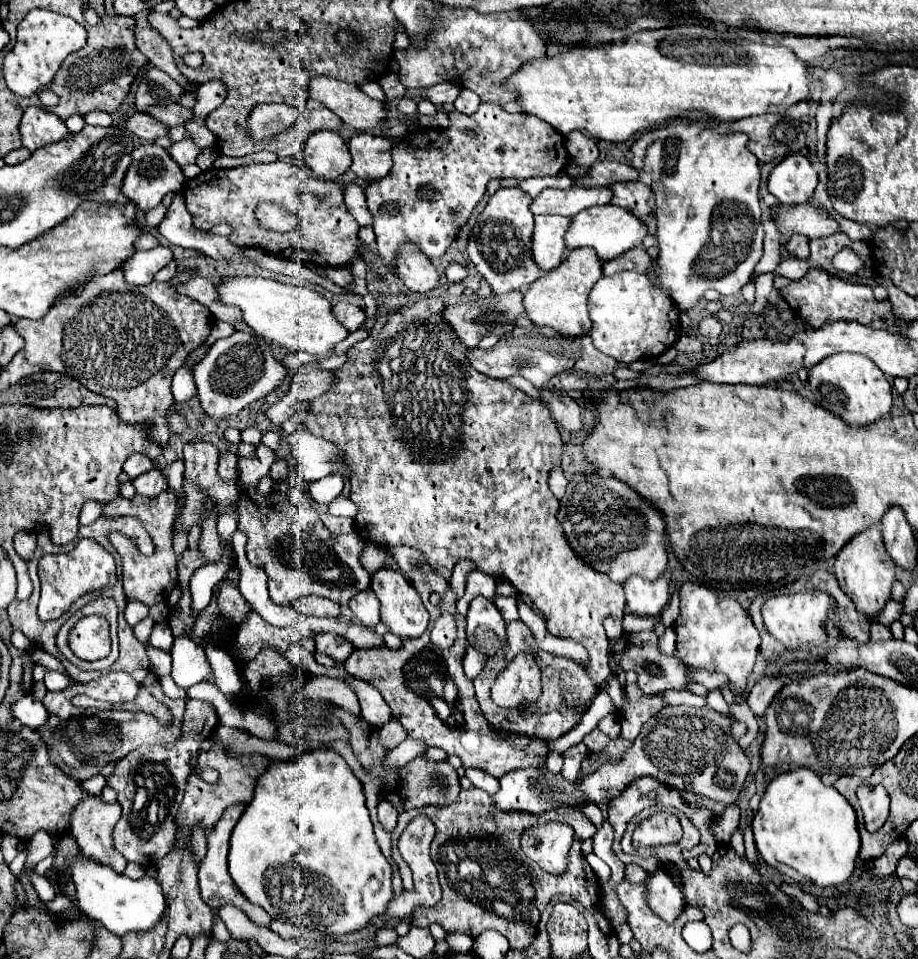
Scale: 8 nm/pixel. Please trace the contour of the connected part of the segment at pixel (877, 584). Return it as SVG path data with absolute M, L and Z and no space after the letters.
M872 525L860 535L856 535L838 555L834 561L834 575L842 587L842 591L854 599L854 605L860 613L870 615L874 619L880 615L886 607L886 603L892 599L892 585L896 581L896 565L890 559L884 543L882 543L882 531L880 525Z

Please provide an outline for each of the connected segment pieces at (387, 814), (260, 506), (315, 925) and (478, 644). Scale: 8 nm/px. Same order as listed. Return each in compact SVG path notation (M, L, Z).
M388 799L378 803L378 819L386 831L392 831L396 827L396 817L398 817L398 809Z
M184 443L184 477L196 479L202 489L210 491L208 495L218 501L218 509L228 509L230 503L236 505L238 497L238 527L248 533L250 563L266 571L270 599L276 605L288 605L302 595L320 595L348 605L358 591L370 589L370 573L360 565L364 541L358 533L334 537L316 511L298 511L294 505L282 503L282 497L276 493L262 497L258 489L244 487L240 479L232 479L230 483L220 481L214 463L216 451L212 443Z
M334 749L307 751L296 756L296 758L291 758L290 761L274 761L266 769L266 773L260 777L260 781L256 785L254 799L244 809L240 821L236 823L236 827L232 831L230 855L228 855L228 871L232 875L232 881L244 893L244 897L250 903L260 905L272 919L288 919L288 921L292 921L296 925L304 925L308 929L316 929L316 931L332 933L332 935L344 935L344 933L360 931L374 917L384 915L390 899L394 897L394 891L392 891L392 865L382 855L382 851L380 851L380 847L376 843L376 837L374 837L374 831L372 831L372 821L370 821L370 815L368 815L368 809L366 809L366 797L364 797L364 791L362 791L362 783L354 777L354 773L346 765L346 761Z
M476 597L468 607L468 643L484 655L494 655L506 645L506 621L494 601Z

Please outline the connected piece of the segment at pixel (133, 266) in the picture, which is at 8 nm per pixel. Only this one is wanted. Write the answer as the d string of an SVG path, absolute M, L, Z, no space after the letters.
M158 245L150 251L138 251L134 259L126 261L122 267L124 279L132 285L148 285L154 275L172 261L172 251L164 245Z

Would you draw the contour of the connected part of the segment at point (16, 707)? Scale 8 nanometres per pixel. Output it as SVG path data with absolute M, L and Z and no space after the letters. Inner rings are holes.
M26 695L18 703L14 703L12 713L22 725L26 725L30 729L38 729L48 723L48 711L46 711L44 703L34 699L32 695Z

